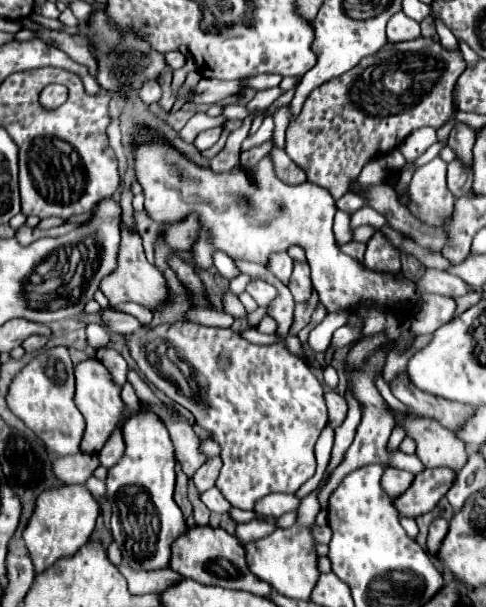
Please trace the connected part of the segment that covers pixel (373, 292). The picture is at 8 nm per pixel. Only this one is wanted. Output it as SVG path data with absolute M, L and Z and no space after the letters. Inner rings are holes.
M140 127L132 139L132 155L136 165L136 179L146 197L144 207L152 221L172 225L196 213L200 221L200 235L192 245L192 259L198 269L208 271L212 255L224 251L236 261L254 261L268 265L272 253L288 251L292 245L304 247L312 267L312 286L320 303L328 311L350 311L358 303L408 305L418 301L414 281L404 279L402 273L386 275L362 267L360 261L344 255L336 245L332 233L332 219L336 213L334 197L314 185L286 185L272 169L272 159L264 157L250 169L234 167L224 173L214 173L210 167L200 167L182 151L172 147L168 139L148 127Z

